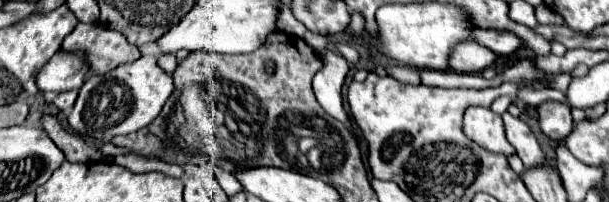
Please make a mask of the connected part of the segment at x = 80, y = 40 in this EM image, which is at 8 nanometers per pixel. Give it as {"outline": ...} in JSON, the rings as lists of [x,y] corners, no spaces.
{"outline":[[[79,23],[71,35],[63,41],[63,49],[83,49],[91,71],[103,75],[117,67],[119,63],[129,63],[139,59],[141,51],[131,45],[119,31],[111,31],[101,23]]]}

